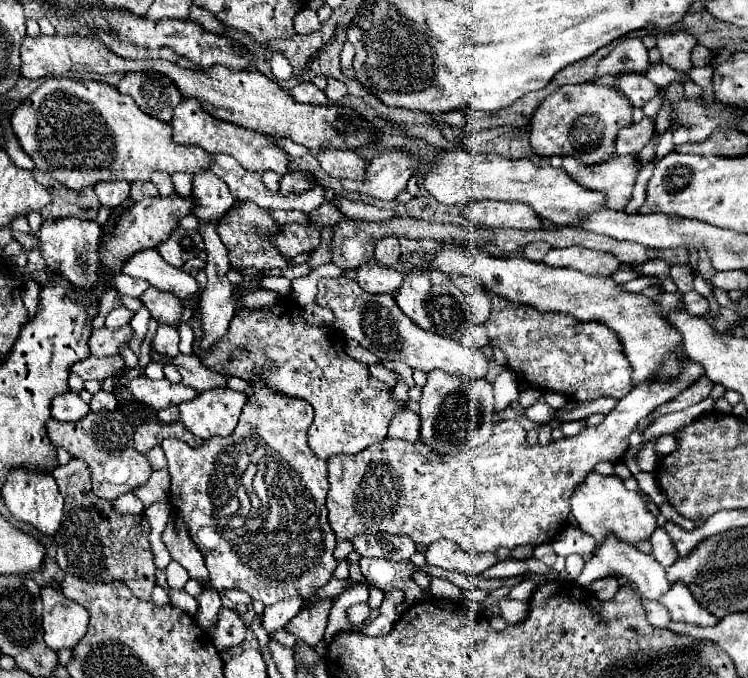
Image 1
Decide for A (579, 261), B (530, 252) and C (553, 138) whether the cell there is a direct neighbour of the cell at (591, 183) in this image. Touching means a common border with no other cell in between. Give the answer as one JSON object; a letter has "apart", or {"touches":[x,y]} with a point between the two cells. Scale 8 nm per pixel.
{"A":"apart","B":"apart","C":{"touches":[588,163]}}

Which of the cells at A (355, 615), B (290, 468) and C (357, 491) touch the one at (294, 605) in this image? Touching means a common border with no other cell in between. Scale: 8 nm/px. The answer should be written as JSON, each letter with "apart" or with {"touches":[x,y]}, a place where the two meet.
{"A":"apart","B":{"touches":[286,599]},"C":"apart"}

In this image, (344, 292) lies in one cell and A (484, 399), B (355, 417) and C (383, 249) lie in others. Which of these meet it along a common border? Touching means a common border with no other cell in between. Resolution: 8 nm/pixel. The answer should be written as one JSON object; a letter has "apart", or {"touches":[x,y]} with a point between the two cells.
{"A":{"touches":[456,374]},"B":{"touches":[340,331]},"C":"apart"}

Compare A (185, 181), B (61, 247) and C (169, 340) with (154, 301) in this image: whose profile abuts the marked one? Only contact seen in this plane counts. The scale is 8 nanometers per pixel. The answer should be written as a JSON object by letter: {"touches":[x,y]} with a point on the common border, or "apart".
{"A":"apart","B":"apart","C":{"touches":[169,326]}}

